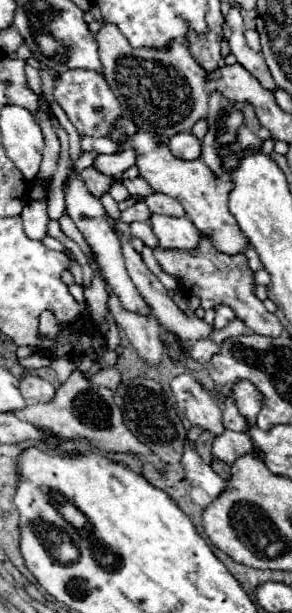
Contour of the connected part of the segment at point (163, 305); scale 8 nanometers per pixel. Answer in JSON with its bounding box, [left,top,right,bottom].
[117,232,215,342]

